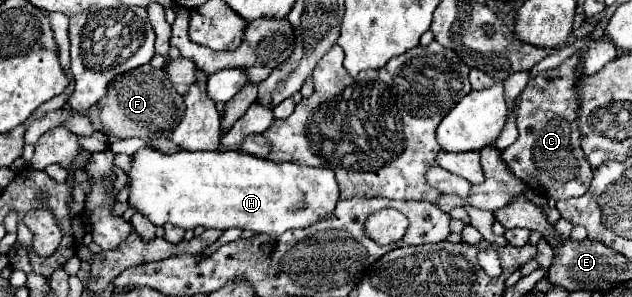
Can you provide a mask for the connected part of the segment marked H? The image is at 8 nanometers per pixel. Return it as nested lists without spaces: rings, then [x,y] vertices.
[[[140,148],[130,158],[132,158],[132,166],[126,172],[126,176],[128,176],[128,206],[134,208],[136,212],[140,212],[142,216],[146,216],[154,226],[164,226],[166,222],[172,222],[174,226],[180,226],[184,230],[194,230],[196,226],[218,228],[218,230],[242,228],[242,230],[252,230],[256,234],[264,232],[264,234],[270,234],[272,238],[278,238],[280,234],[284,234],[290,228],[306,228],[306,226],[318,222],[320,218],[330,214],[338,202],[338,184],[336,184],[334,172],[330,168],[310,168],[310,166],[298,166],[298,164],[290,164],[290,162],[276,164],[272,160],[256,158],[256,156],[250,156],[246,152],[188,152],[188,150],[178,150],[176,154],[160,154],[154,148]]]

